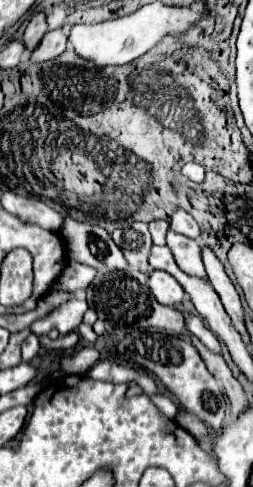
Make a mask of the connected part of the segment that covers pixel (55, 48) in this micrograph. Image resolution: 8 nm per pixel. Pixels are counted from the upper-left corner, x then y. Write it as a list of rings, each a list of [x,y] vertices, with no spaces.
[[[63,29],[47,31],[45,37],[39,41],[37,49],[33,53],[29,53],[29,57],[31,57],[33,63],[55,59],[65,51],[65,43],[67,43],[67,35],[63,33]]]

